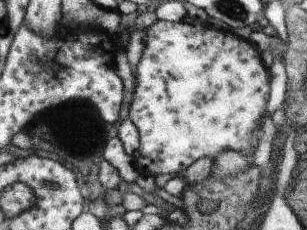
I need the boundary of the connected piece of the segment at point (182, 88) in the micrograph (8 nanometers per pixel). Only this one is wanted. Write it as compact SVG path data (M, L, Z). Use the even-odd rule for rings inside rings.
M158 19L153 26L146 31L146 40L139 64L137 64L137 88L133 94L133 99L129 107L129 118L135 124L141 141L140 149L133 155L133 167L136 172L144 175L156 176L158 174L175 174L183 173L191 163L198 158L219 156L225 149L232 149L241 152L241 154L251 155L256 147L257 141L261 136L261 118L265 112L265 106L269 102L269 78L267 78L265 64L261 60L259 50L251 44L251 40L243 40L236 35L231 29L223 30L209 23L203 23L199 20L187 19L182 23L164 21Z

